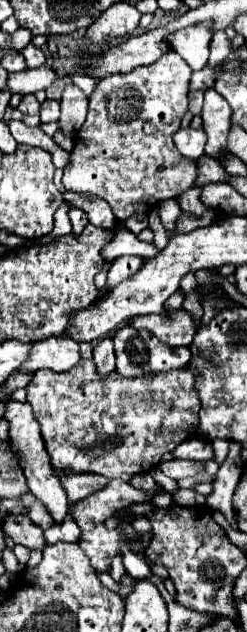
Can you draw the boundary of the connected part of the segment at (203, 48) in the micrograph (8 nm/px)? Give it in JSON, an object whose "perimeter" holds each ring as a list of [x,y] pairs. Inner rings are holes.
{"perimeter":[[[201,23],[181,29],[181,33],[173,33],[173,37],[169,37],[169,43],[193,71],[199,71],[207,63],[212,37],[211,23]]]}

